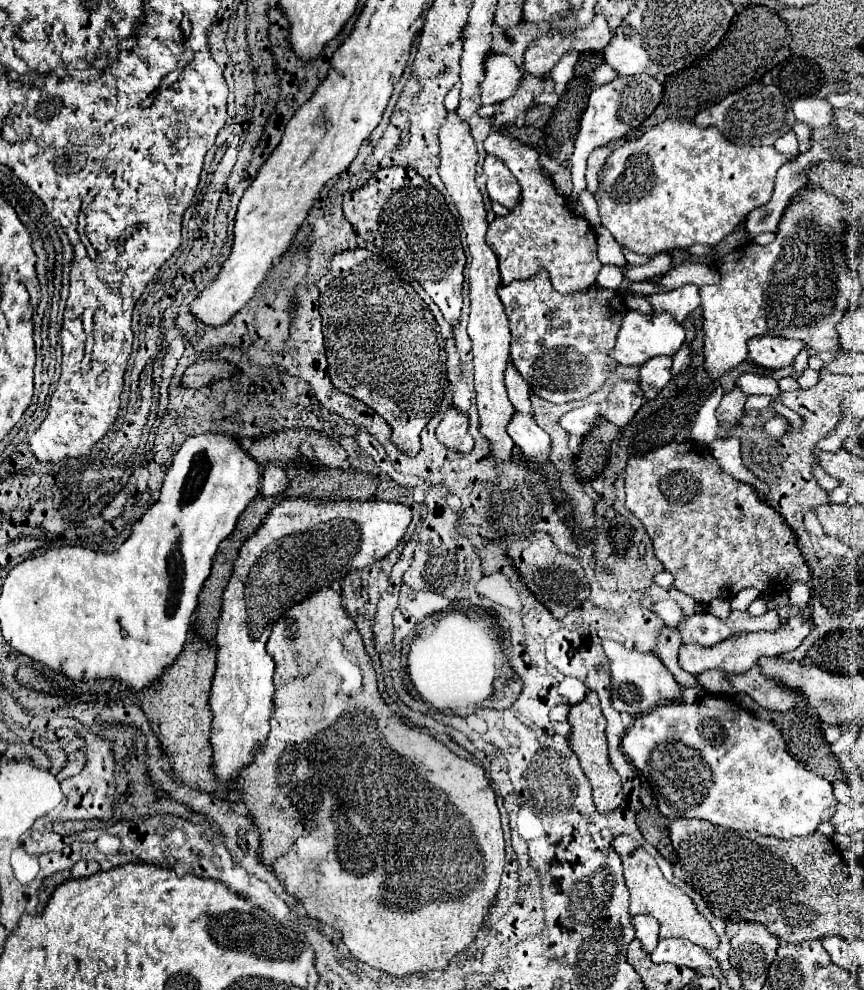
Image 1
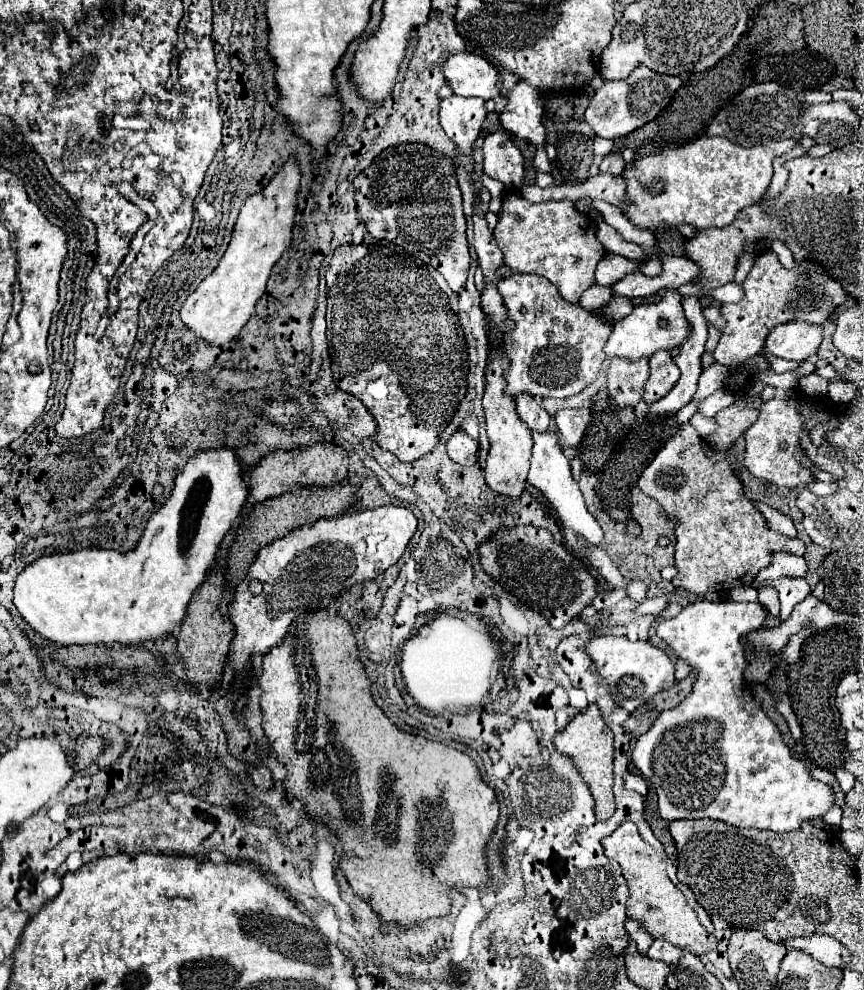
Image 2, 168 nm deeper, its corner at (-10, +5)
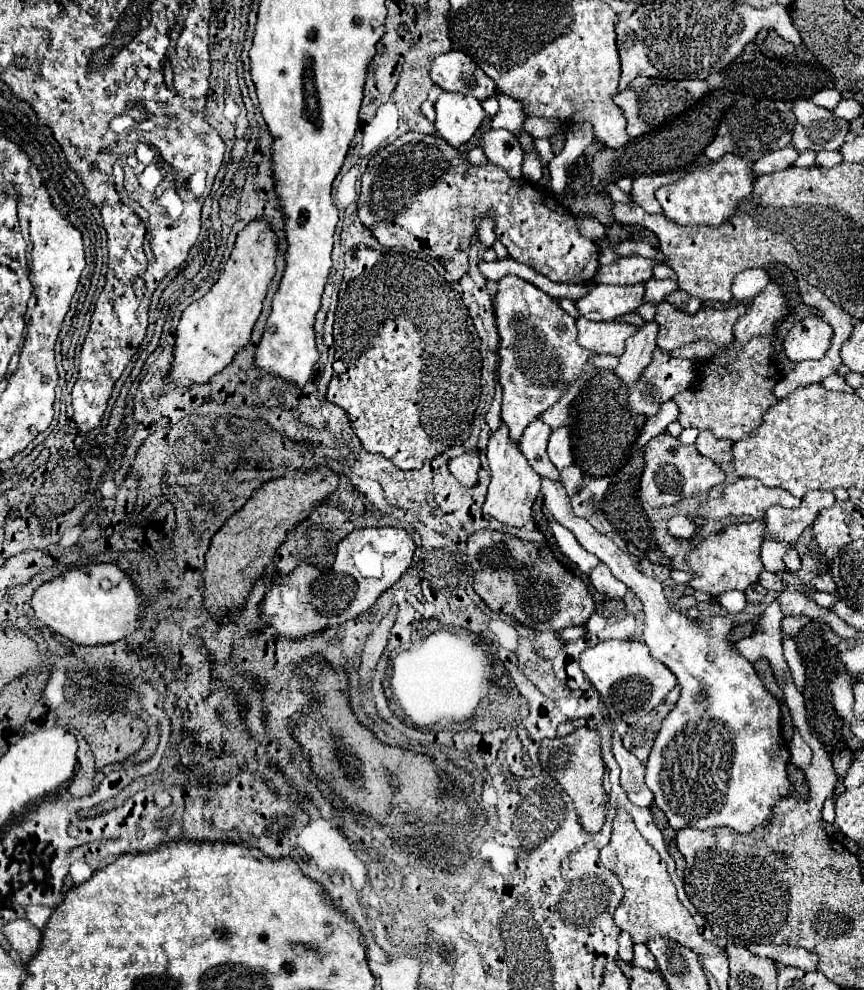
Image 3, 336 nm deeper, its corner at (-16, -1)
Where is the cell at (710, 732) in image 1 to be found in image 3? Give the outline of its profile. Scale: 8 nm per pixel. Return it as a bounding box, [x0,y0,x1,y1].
[540,477,792,833]

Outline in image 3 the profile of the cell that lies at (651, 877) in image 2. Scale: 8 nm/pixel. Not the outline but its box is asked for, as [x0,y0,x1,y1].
[600,811,720,955]

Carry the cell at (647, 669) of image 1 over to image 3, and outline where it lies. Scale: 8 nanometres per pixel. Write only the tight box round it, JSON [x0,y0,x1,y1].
[582,641,676,725]

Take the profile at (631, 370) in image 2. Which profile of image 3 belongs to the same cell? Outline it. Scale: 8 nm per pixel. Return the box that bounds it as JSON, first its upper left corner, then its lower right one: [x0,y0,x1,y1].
[614,323,658,389]

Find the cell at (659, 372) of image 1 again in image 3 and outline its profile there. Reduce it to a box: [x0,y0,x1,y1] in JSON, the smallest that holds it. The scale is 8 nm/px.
[628,349,696,415]

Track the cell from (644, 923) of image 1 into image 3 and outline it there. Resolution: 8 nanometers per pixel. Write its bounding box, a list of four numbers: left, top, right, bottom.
[620,931,634,963]

